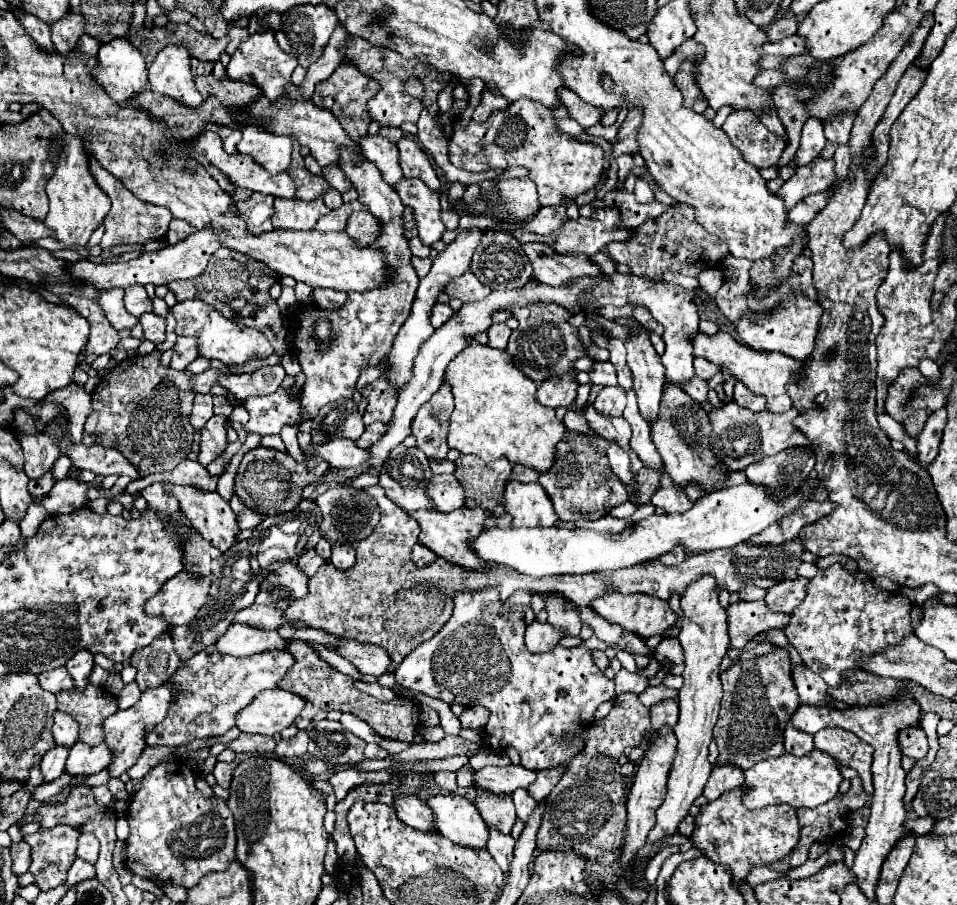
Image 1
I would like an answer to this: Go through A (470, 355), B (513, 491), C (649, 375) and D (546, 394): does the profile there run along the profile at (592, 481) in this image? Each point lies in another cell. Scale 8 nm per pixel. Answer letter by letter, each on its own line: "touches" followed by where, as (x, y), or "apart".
A: touches (555, 452)
B: touches (549, 498)
C: apart
D: apart

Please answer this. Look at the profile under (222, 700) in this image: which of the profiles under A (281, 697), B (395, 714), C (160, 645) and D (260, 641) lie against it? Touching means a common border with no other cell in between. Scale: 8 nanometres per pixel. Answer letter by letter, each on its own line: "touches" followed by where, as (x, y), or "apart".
A: touches (251, 702)
B: touches (290, 667)
C: touches (175, 671)
D: touches (248, 655)

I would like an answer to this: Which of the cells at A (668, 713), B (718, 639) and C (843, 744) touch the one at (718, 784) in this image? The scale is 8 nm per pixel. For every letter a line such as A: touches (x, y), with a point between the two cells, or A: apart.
A: apart
B: touches (707, 780)
C: apart

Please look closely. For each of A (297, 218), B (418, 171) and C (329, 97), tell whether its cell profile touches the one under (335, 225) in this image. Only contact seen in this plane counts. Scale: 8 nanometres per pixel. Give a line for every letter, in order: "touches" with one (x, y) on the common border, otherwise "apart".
A: touches (321, 217)
B: apart
C: apart

